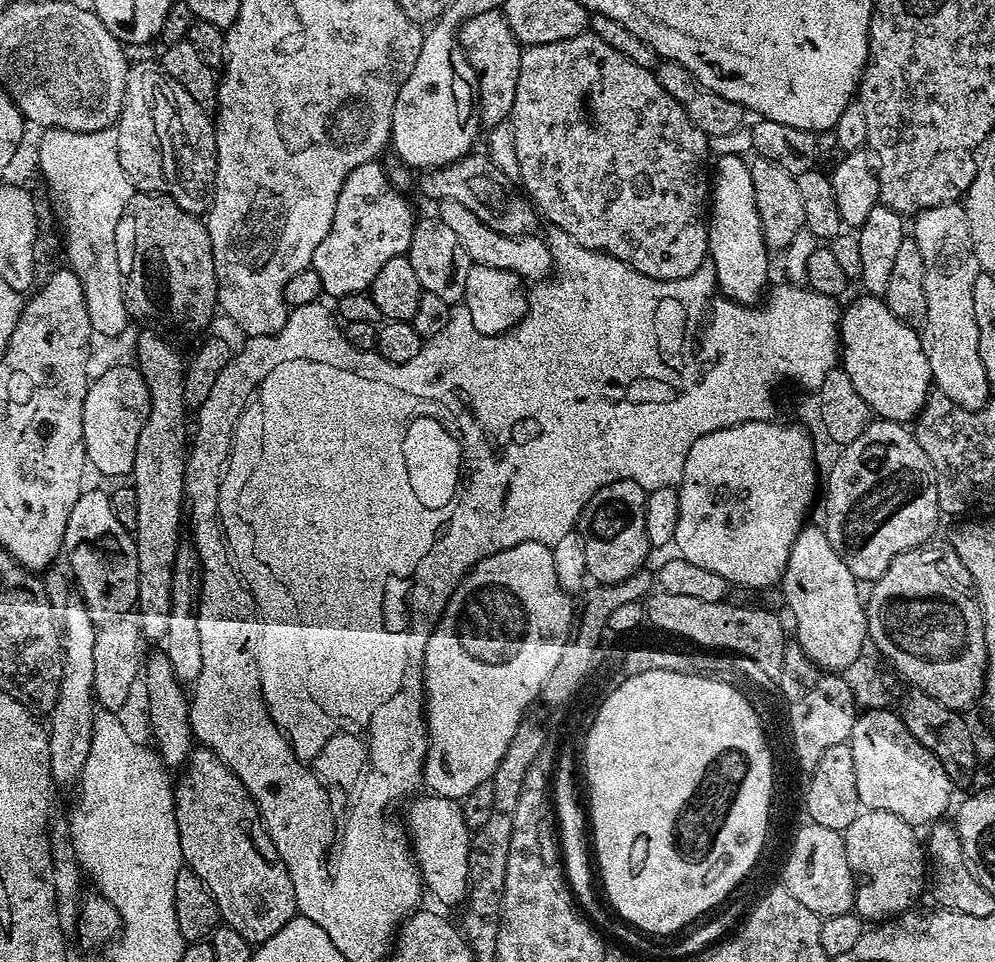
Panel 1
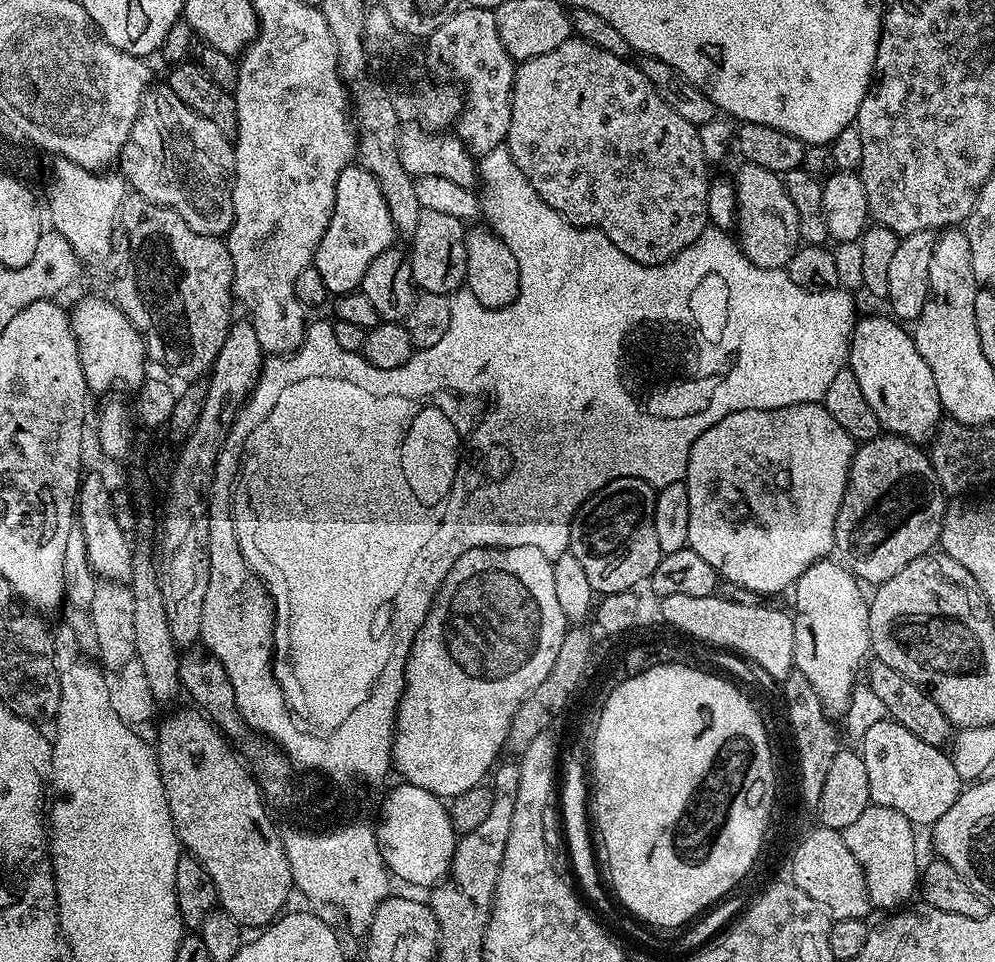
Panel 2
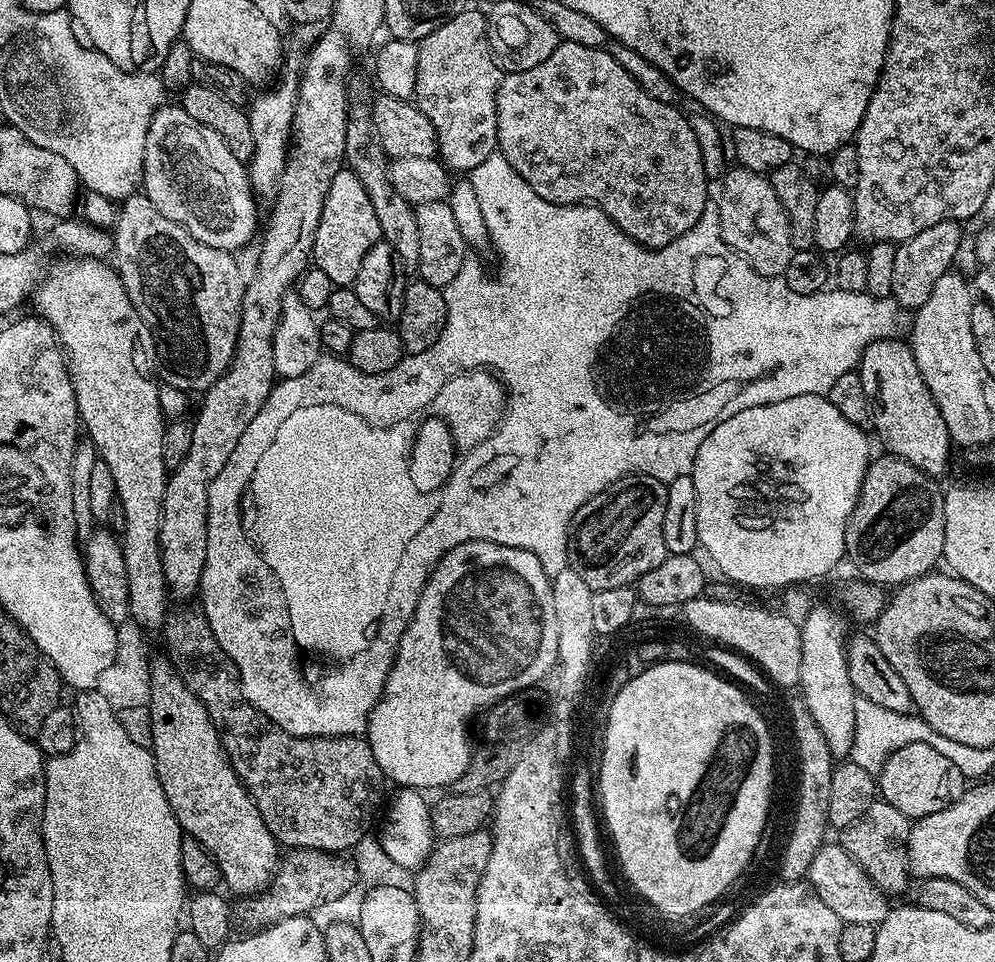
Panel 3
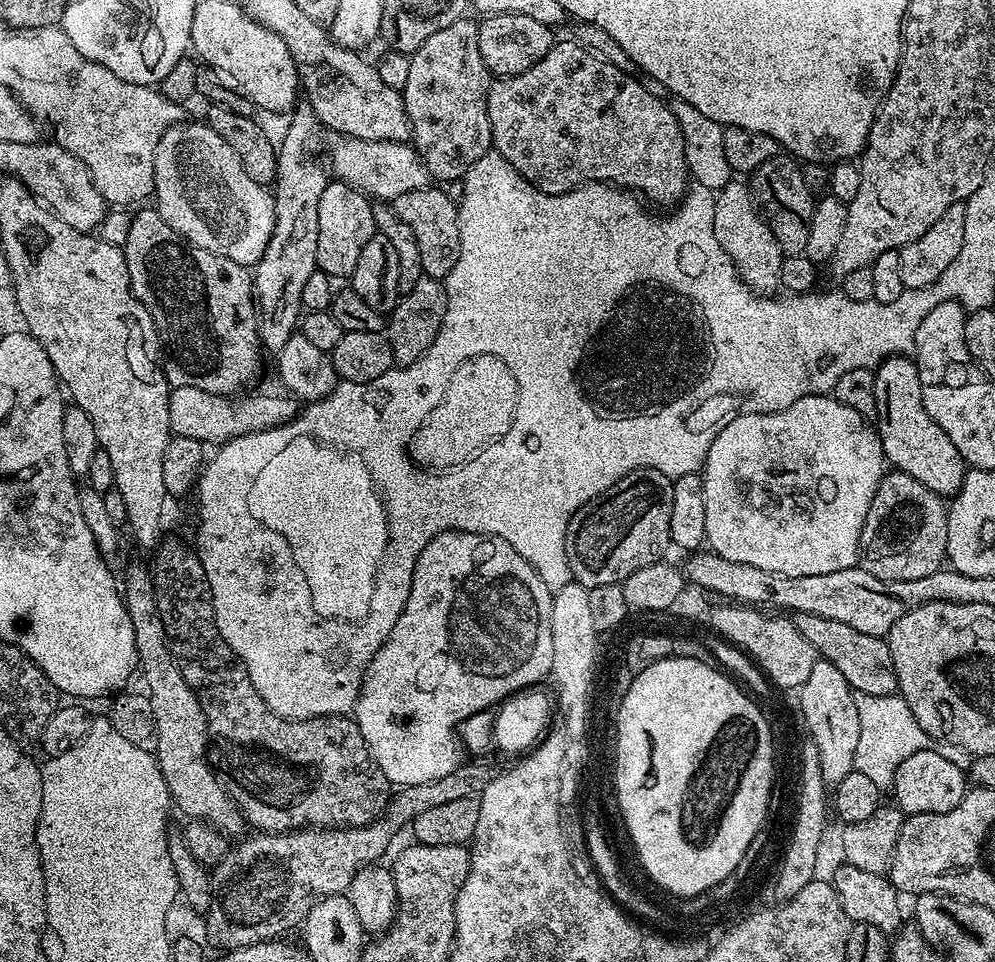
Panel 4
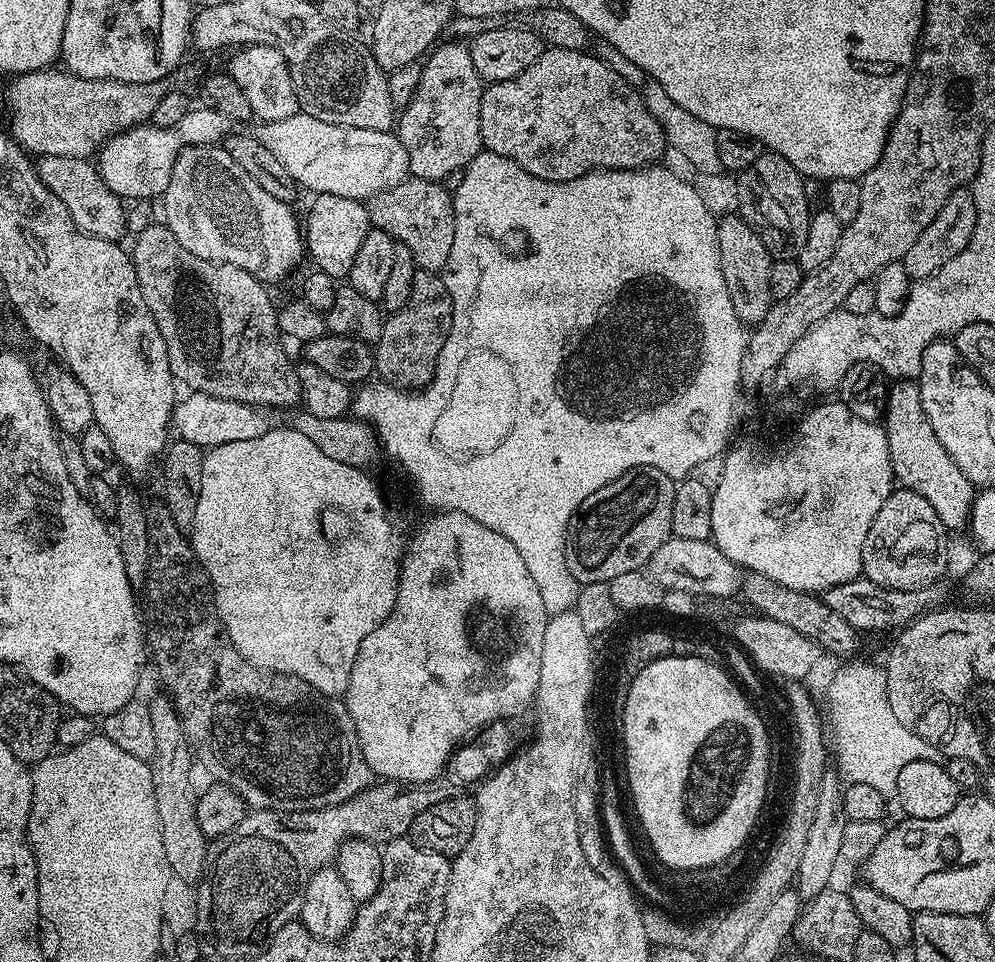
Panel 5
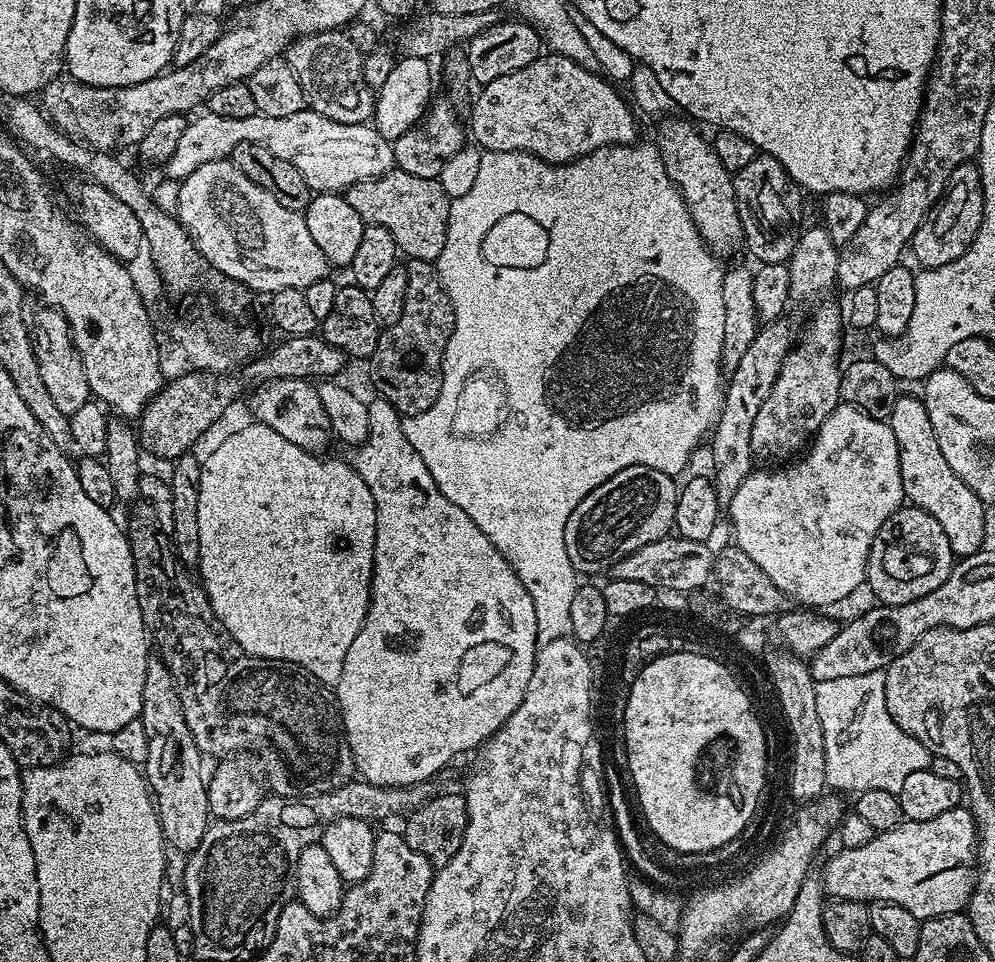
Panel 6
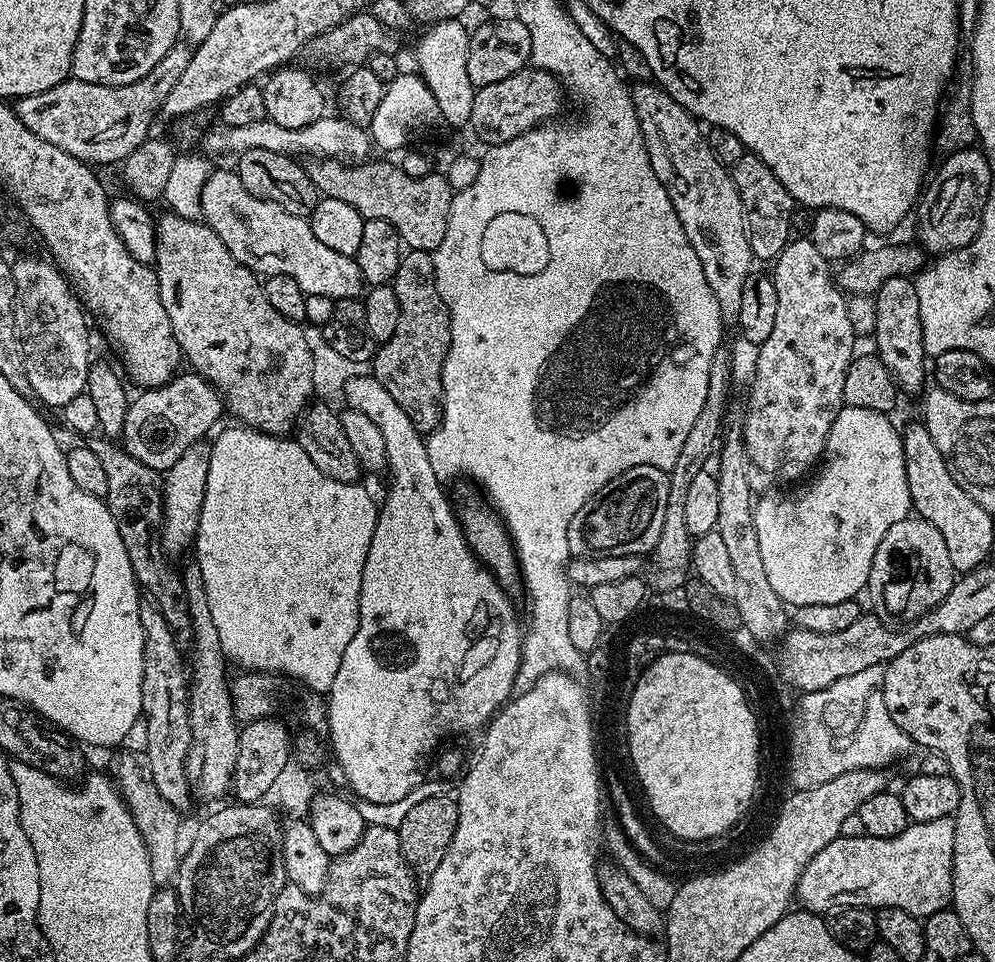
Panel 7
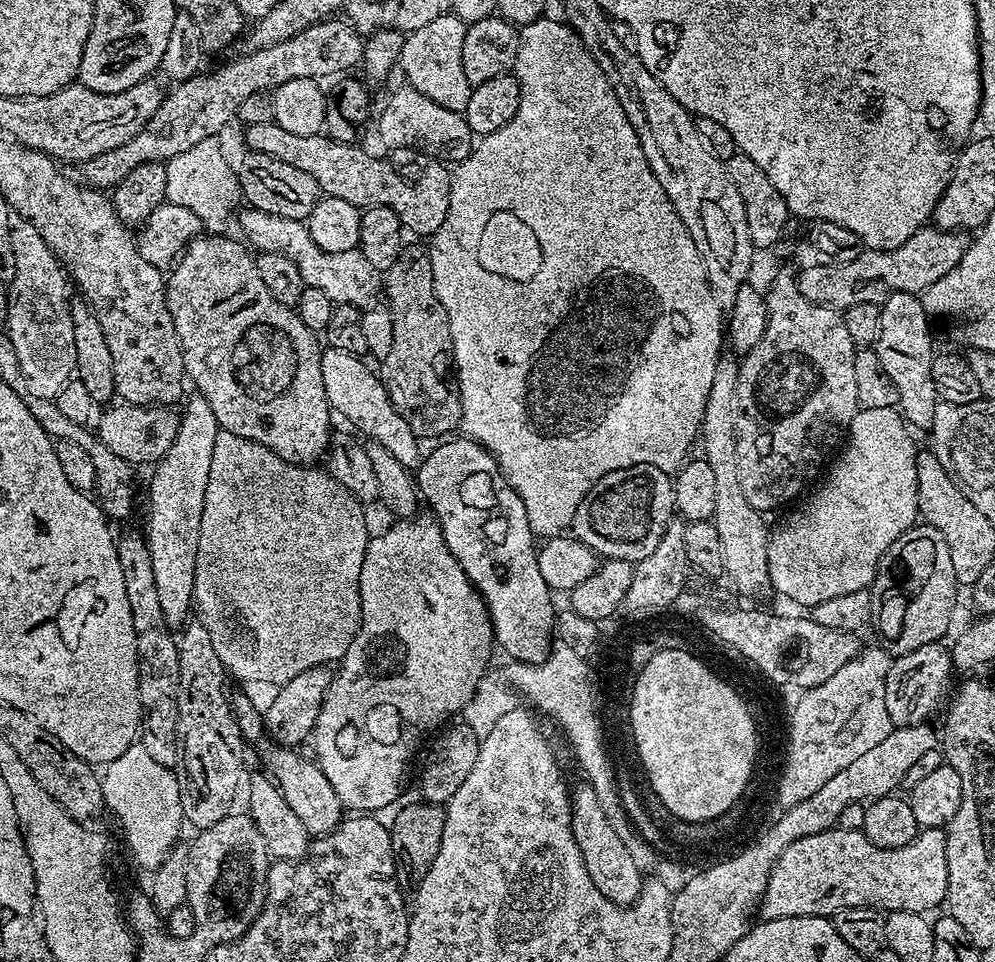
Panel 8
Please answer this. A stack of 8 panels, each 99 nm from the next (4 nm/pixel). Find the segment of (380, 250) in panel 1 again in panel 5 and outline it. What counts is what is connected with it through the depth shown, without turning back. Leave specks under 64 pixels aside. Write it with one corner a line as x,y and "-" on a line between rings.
316,194
311,197
312,205
308,208
308,221
302,224
302,235
306,245
307,255
312,256
312,260
319,271
330,274
334,278
347,278
350,274
350,266
354,266
354,257
362,247
362,241
366,239
366,234
370,227
368,222
367,207
361,201
354,198
342,198
338,194

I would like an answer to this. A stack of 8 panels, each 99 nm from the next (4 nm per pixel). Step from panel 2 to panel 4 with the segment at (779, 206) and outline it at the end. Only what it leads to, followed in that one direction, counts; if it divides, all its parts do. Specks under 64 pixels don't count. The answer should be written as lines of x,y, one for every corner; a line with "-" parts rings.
731,179
724,188
715,193
714,238
718,238
722,250
726,250
726,254
731,258
740,280
750,291
772,294
780,288
780,271
785,255
781,252
756,199
752,197
751,187
740,180
743,179

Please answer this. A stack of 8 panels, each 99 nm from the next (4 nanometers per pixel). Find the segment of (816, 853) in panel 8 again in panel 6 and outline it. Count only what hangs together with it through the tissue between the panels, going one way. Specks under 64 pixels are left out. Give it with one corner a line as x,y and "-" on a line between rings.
964,806
946,810
946,814
938,814
938,818
929,820
904,819
898,826
894,826
894,830
878,832
873,840
866,842
866,846
836,850
822,871
822,883
825,893
832,900
906,906
906,910
910,910
910,914
914,914
914,918
921,922
955,912
963,913
972,896
977,843
976,823
971,811

